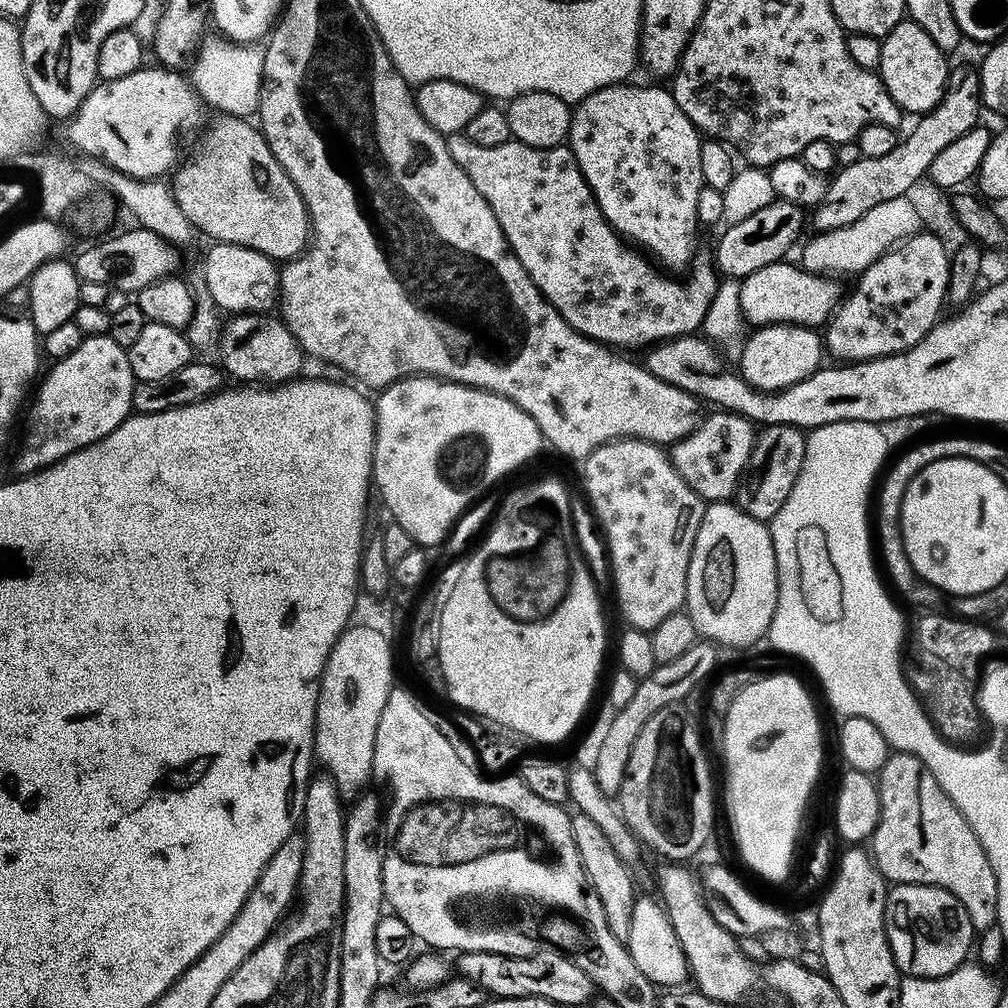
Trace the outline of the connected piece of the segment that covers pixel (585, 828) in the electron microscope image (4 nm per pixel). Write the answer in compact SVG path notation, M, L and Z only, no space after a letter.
M581 814L572 816L572 833L578 846L578 858L584 867L584 876L588 887L598 894L598 902L602 902L602 914L606 914L606 926L614 933L614 938L627 941L630 934L630 914L633 913L634 902L638 895L636 884L628 873L629 865L619 860L618 855L610 846L609 839L602 834L601 827Z

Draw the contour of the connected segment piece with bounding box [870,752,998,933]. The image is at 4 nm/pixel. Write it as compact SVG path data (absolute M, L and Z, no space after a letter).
M909 752L889 755L888 761L878 773L880 789L880 821L870 837L870 855L885 881L897 884L929 884L946 890L958 898L958 902L970 914L970 922L977 933L996 927L998 914L998 885L994 882L994 870L990 870L990 858L982 850L982 842L974 834L970 822L962 818L958 806L938 786L934 774L918 758Z

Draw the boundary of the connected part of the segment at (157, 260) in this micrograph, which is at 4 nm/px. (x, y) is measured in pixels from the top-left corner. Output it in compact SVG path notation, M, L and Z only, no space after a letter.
M132 226L129 232L121 236L112 236L109 240L100 238L97 244L92 244L80 257L74 260L76 273L85 285L113 284L120 292L135 294L141 292L159 280L165 280L177 271L180 264L180 252L175 243L159 236L143 226Z

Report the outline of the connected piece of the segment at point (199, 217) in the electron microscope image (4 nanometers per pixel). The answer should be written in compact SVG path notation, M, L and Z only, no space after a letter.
M220 114L215 118L217 120L208 129L203 129L204 153L193 160L185 159L171 177L172 196L178 202L182 214L186 214L195 231L212 237L210 239L213 241L256 249L275 262L287 262L300 255L311 237L308 211L294 182L286 174L286 170L282 170L270 146L264 141L263 132L255 123L238 116Z

